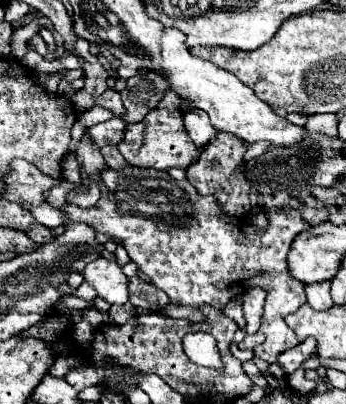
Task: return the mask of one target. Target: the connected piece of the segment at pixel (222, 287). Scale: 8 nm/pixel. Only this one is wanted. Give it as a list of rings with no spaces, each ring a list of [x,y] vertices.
[[[131,165],[121,169],[105,167],[101,179],[107,185],[109,195],[101,197],[95,207],[83,209],[69,203],[61,209],[55,209],[49,203],[21,203],[21,207],[27,209],[39,225],[49,229],[65,225],[65,221],[75,221],[85,223],[99,233],[123,239],[131,261],[151,277],[155,287],[167,293],[173,305],[211,305],[221,311],[231,297],[261,287],[265,289],[267,299],[258,332],[265,336],[265,341],[253,349],[255,357],[277,365],[277,355],[299,345],[295,331],[285,323],[285,317],[307,301],[305,283],[301,285],[287,267],[293,239],[311,229],[299,211],[269,211],[269,226],[255,229],[253,225],[227,215],[213,195],[199,195],[187,179],[177,181],[167,171],[137,169]]]

